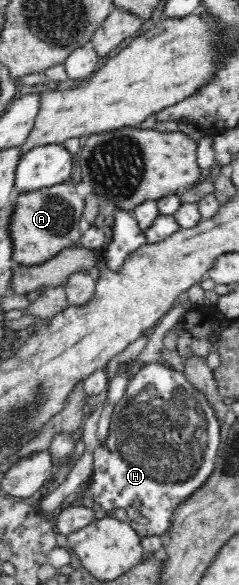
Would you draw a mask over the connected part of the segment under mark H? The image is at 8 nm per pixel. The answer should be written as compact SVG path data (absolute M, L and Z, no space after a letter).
M156 361L144 364L135 368L124 396L120 398L118 404L114 407L108 426L108 436L100 441L93 450L93 473L90 477L90 488L93 493L93 499L100 505L102 511L108 515L116 508L124 508L128 516L128 524L142 538L150 536L162 537L164 532L171 524L172 516L175 514L177 507L186 498L190 498L210 478L216 466L216 455L220 450L220 424L215 410L208 402L206 395L198 390L187 378L182 371L174 369L170 364Z

